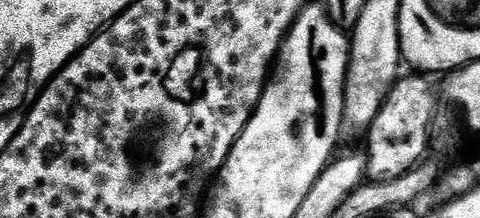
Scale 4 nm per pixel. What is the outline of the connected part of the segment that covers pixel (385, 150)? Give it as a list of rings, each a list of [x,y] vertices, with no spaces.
[[[401,77],[384,101],[384,107],[372,121],[366,131],[368,150],[366,149],[366,174],[373,183],[398,180],[415,166],[421,165],[420,158],[430,150],[430,131],[432,129],[432,114],[436,110],[437,95],[434,86],[427,82],[427,77]]]

